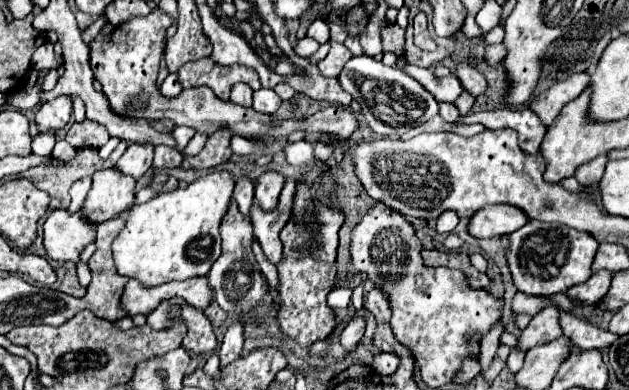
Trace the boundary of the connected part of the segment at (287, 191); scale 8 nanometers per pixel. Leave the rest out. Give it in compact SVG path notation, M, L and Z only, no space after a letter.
M288 178L284 184L284 190L280 194L278 206L272 212L260 210L260 206L252 206L250 220L254 226L254 236L258 238L264 254L268 260L276 266L282 258L282 242L280 242L280 230L288 222L288 216L292 216L292 202L296 194L296 178Z

